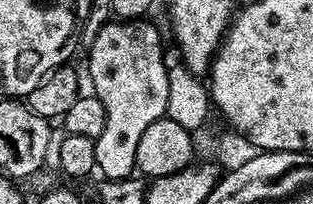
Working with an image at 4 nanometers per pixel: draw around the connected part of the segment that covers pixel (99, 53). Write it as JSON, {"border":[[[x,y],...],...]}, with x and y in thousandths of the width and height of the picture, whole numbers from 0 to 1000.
{"border":[[[351,98],[304,167],[278,245],[288,436],[335,510],[335,647],[304,681],[310,833],[342,882],[412,873],[435,848],[431,770],[450,647],[534,549],[540,304],[521,289],[521,186],[476,98]]]}

